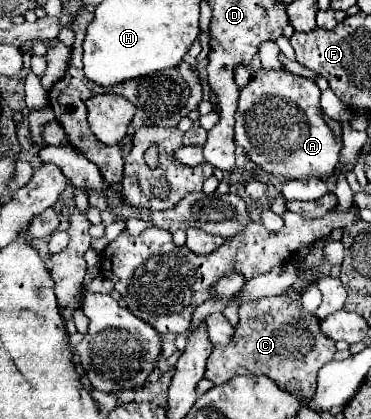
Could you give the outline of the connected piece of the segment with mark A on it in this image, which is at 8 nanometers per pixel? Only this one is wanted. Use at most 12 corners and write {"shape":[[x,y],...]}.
{"shape":[[257,71],[235,143],[283,179],[329,179],[341,143],[319,87]]}

